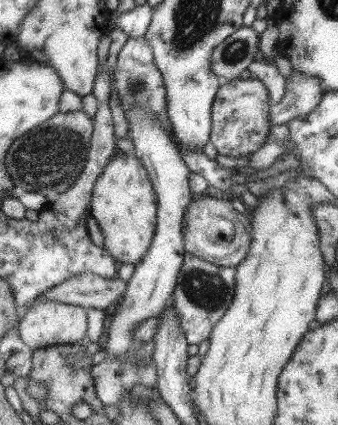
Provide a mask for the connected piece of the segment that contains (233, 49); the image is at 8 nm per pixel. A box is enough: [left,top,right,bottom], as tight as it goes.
[209,26,260,82]

